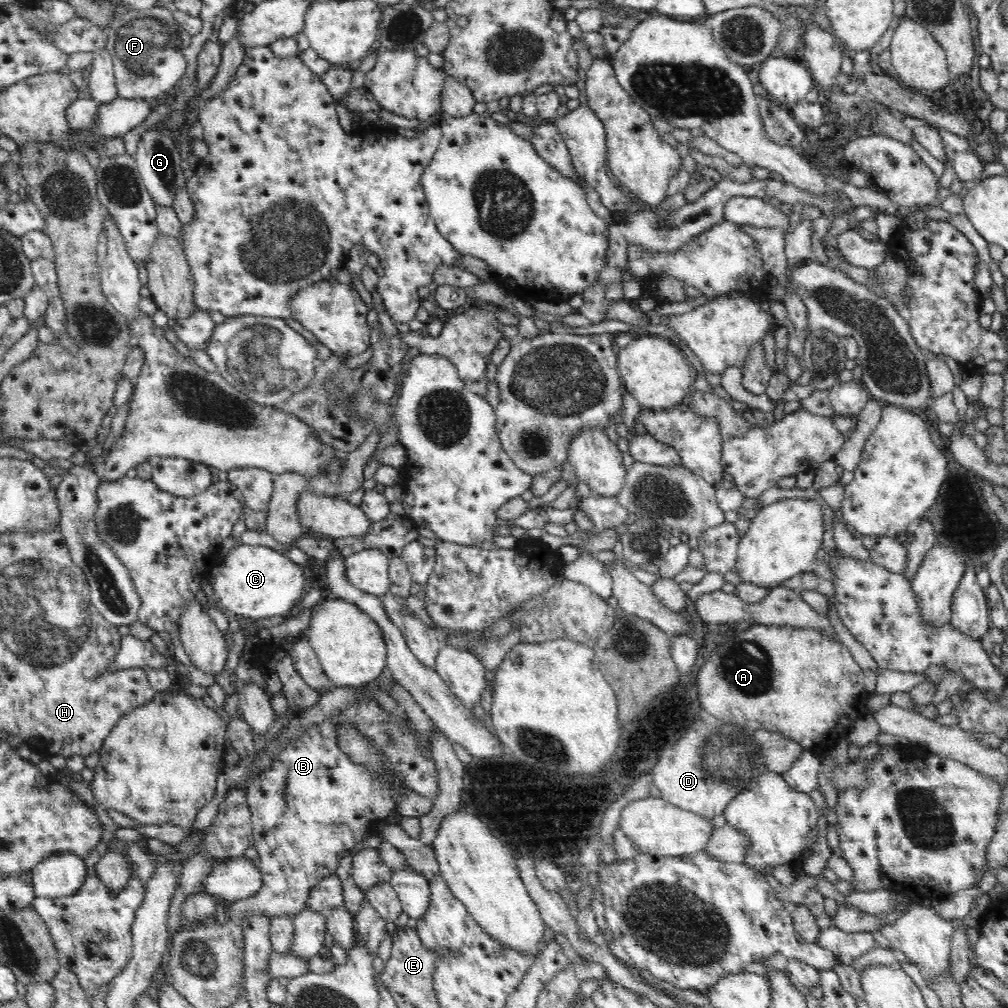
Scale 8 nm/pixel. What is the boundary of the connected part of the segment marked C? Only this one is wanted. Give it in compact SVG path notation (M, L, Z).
M242 543L235 546L221 566L215 565L210 575L213 577L215 595L222 605L233 615L246 619L286 618L296 612L296 604L306 594L306 571L286 553L268 546L251 546Z

